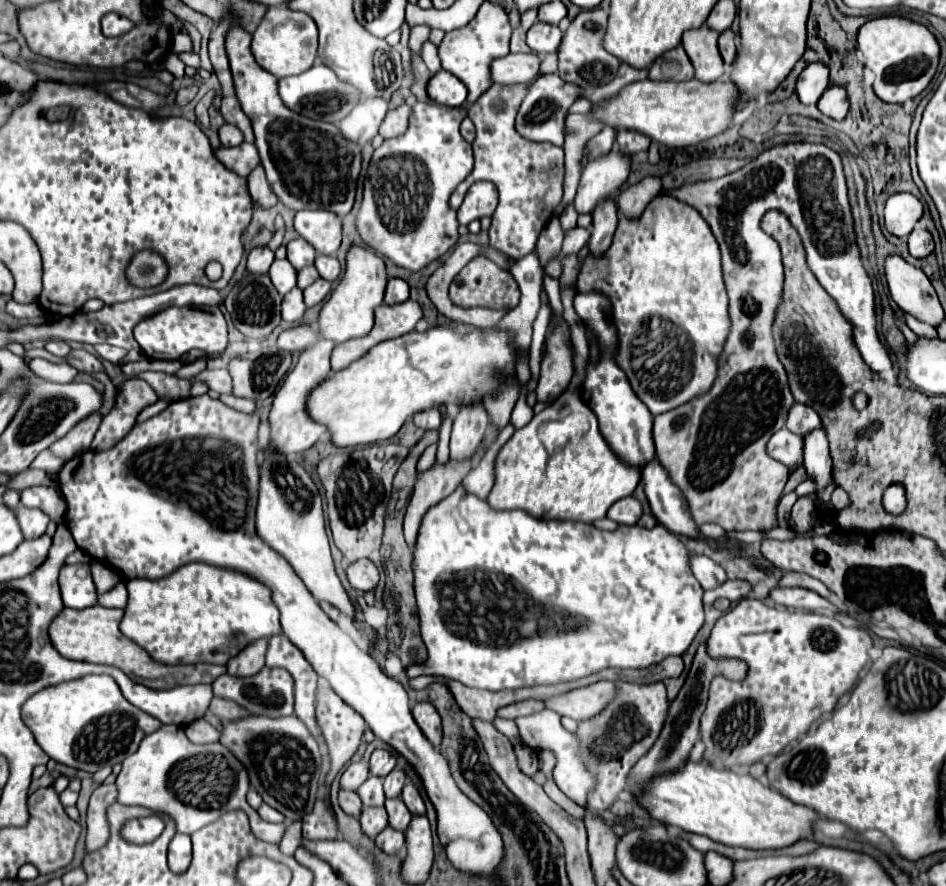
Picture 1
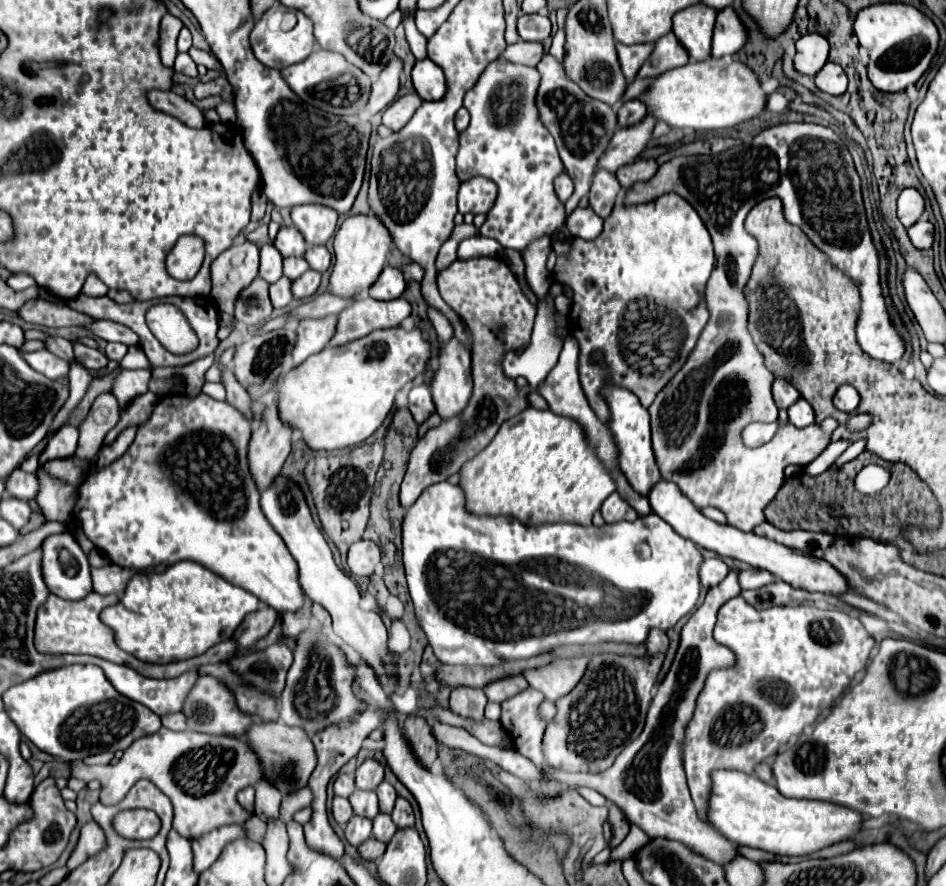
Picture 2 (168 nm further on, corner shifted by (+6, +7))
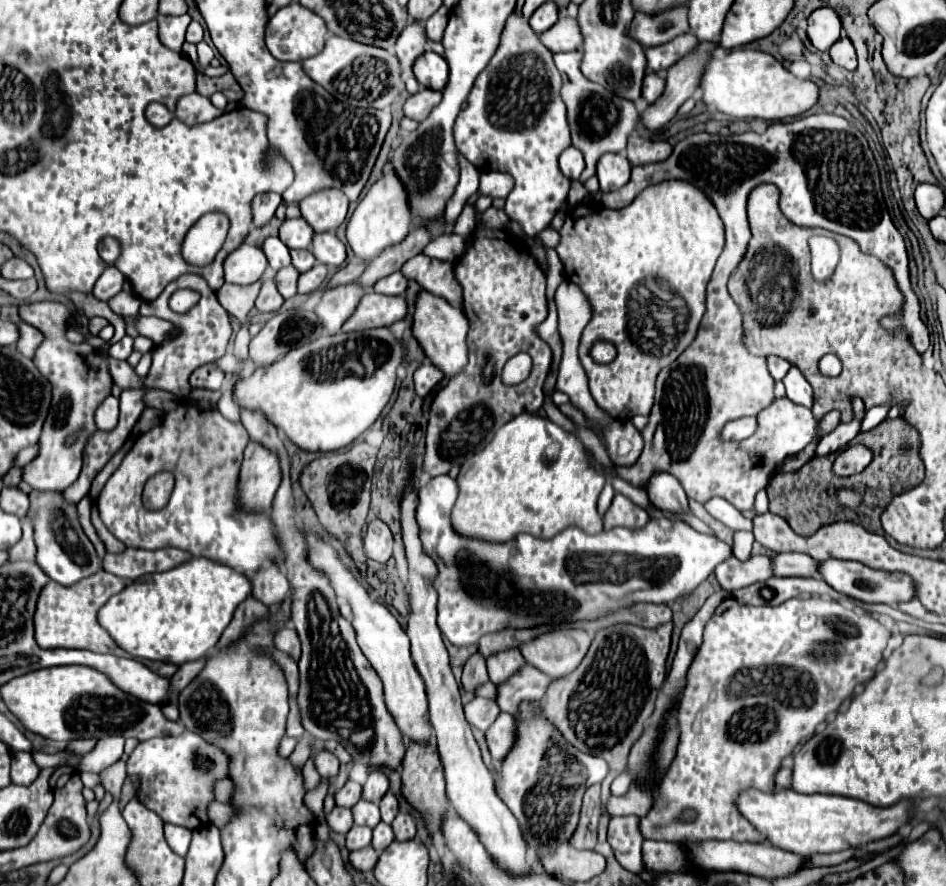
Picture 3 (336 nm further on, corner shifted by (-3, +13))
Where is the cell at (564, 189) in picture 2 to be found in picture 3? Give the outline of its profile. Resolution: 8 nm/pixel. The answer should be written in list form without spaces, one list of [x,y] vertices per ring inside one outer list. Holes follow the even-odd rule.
[[[573,145],[567,147],[567,149],[561,153],[561,157],[559,157],[559,167],[561,167],[561,171],[563,171],[565,177],[569,177],[569,179],[579,179],[581,171],[585,169],[585,161],[583,161],[581,151],[577,151]]]

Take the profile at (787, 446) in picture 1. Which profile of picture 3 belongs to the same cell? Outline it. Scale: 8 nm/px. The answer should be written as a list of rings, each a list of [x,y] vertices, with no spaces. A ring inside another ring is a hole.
[[[755,417],[729,421],[721,429],[721,439],[725,439],[725,441],[743,441],[743,439],[751,437],[755,433],[755,429],[757,429],[757,419]]]

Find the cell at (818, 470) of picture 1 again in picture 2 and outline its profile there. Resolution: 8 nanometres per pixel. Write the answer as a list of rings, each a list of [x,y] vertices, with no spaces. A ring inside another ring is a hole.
[[[802,397],[798,399],[796,405],[792,405],[788,409],[788,417],[790,417],[790,423],[796,425],[796,427],[800,427],[800,429],[814,423],[814,411],[812,411],[810,403],[806,399],[802,399]]]

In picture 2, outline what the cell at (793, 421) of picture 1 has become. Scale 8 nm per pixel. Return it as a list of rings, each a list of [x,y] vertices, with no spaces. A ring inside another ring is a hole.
[[[776,377],[774,385],[772,385],[772,393],[774,393],[774,401],[776,401],[778,409],[788,409],[800,399],[800,393],[794,389],[794,385],[784,381],[782,377]]]

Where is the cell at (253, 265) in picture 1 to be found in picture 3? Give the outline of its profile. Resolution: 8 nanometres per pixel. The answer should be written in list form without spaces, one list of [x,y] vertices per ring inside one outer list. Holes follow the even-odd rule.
[[[243,243],[225,259],[225,281],[235,285],[251,285],[267,269],[267,257],[259,247]]]

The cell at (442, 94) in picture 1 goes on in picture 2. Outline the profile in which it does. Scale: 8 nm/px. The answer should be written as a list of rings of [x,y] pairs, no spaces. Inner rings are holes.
[[[430,59],[416,61],[416,65],[412,69],[412,81],[414,81],[416,93],[424,101],[442,99],[446,95],[446,91],[448,91],[444,71],[436,63],[432,63]]]

